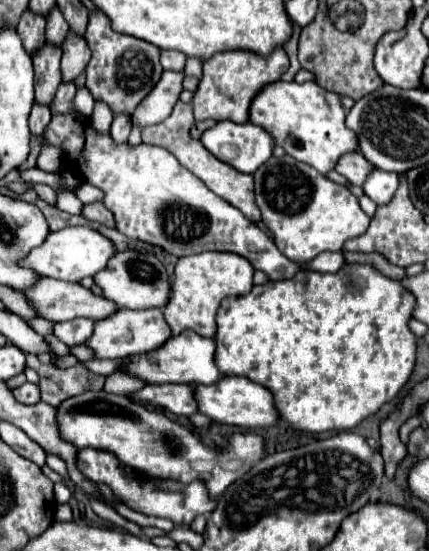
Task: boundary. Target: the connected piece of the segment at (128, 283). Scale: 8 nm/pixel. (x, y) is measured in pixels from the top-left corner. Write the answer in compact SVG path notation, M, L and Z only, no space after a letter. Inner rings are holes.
M135 249L117 253L109 261L109 265L95 275L95 283L103 289L107 299L115 301L125 309L149 309L149 307L163 309L171 297L171 283L165 265L155 255Z

